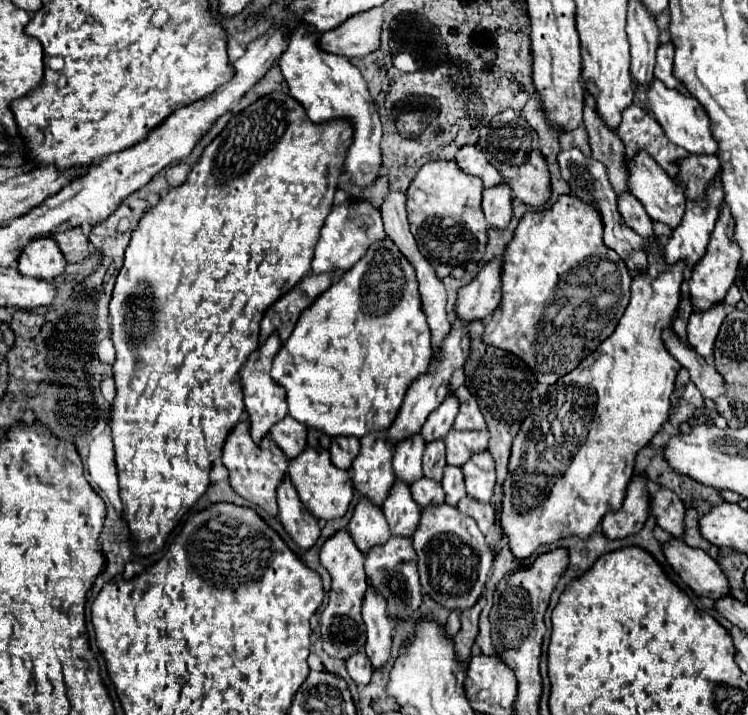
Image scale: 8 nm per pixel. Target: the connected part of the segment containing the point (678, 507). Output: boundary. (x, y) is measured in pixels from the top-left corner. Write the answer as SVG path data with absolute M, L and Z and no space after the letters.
M661 488L655 496L651 496L651 512L663 530L681 540L685 534L685 504L673 490Z

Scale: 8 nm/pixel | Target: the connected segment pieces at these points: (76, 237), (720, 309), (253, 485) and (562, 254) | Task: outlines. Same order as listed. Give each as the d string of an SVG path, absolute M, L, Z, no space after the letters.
M81 228L59 232L53 238L59 244L59 248L61 248L61 252L63 252L63 256L65 256L67 262L81 262L83 258L87 258L91 254L89 240L81 232Z
M715 304L713 308L705 310L705 312L695 312L689 318L689 344L697 350L697 354L701 354L703 358L711 358L713 356L713 344L717 338L717 332L725 320L725 306L723 304Z
M239 422L227 436L223 444L223 464L229 470L229 482L235 488L237 494L247 498L249 502L265 508L269 514L277 516L277 500L275 500L275 488L287 474L287 462L285 454L273 440L269 438L269 444L255 444L249 436L249 422Z
M559 196L559 200L543 212L527 212L513 240L507 244L503 254L503 276L501 276L501 258L487 262L481 272L459 290L455 312L463 320L489 318L483 340L501 350L521 356L535 372L541 384L555 384L561 376L579 366L605 338L609 338L623 316L623 310L629 302L631 276L625 262L605 246L601 212L577 196Z

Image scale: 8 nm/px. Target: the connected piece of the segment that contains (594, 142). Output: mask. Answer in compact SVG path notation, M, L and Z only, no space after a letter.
M585 92L583 124L589 132L589 144L591 144L591 150L593 150L593 158L607 166L611 186L615 188L617 194L627 190L627 184L625 184L627 176L625 176L625 168L623 168L625 148L623 148L621 138L617 136L617 132L613 128L609 128L605 124L605 120L601 120L597 116L593 96L589 96L589 92Z

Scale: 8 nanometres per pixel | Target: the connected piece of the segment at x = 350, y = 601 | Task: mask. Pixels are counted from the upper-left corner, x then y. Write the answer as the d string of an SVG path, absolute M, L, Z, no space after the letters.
M337 530L321 546L321 564L329 570L333 584L329 592L329 604L321 612L321 640L323 650L333 656L347 660L353 652L363 650L365 646L365 624L361 620L361 600L367 588L367 576L363 570L365 554L349 540L347 530Z

